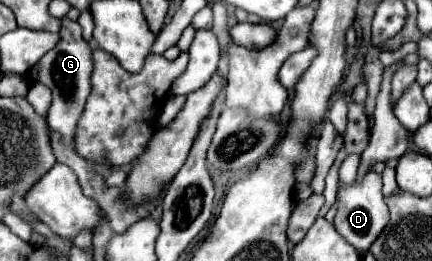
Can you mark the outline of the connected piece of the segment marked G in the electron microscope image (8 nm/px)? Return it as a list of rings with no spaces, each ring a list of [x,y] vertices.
[[[66,16],[62,18],[62,31],[60,31],[60,41],[58,45],[46,53],[40,61],[40,83],[44,83],[50,91],[52,91],[52,103],[48,109],[48,125],[50,129],[54,129],[56,133],[62,135],[62,143],[74,149],[74,133],[78,127],[78,121],[84,113],[84,105],[86,105],[86,97],[90,95],[92,89],[92,69],[94,69],[94,61],[92,61],[92,47],[90,43],[82,37],[80,27],[70,21]]]

